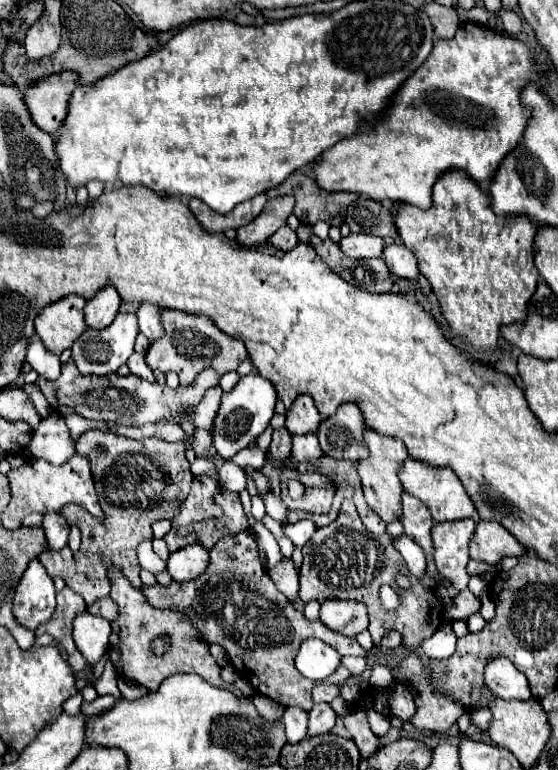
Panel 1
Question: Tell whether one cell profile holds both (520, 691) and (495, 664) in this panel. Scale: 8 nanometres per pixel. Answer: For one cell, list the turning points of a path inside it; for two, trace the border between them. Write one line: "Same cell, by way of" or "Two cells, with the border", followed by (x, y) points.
Same cell, by way of (508, 678)

